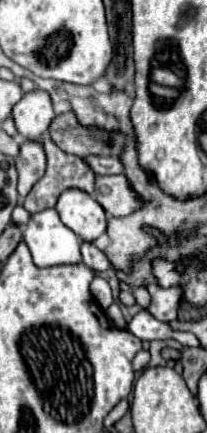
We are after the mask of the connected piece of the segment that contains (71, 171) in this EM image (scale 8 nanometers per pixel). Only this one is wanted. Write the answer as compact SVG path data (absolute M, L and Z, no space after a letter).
M45 139L43 147L47 153L47 171L25 197L23 207L29 213L39 213L43 209L55 207L57 197L71 187L93 193L95 173L83 159L61 151L51 139Z

